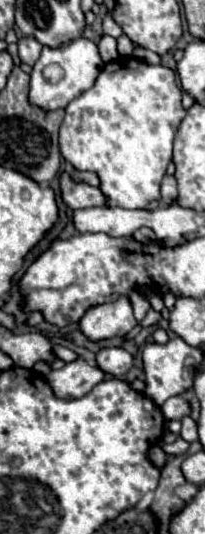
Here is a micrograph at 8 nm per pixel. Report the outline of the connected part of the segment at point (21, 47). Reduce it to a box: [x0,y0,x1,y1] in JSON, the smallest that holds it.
[18,37,42,65]

